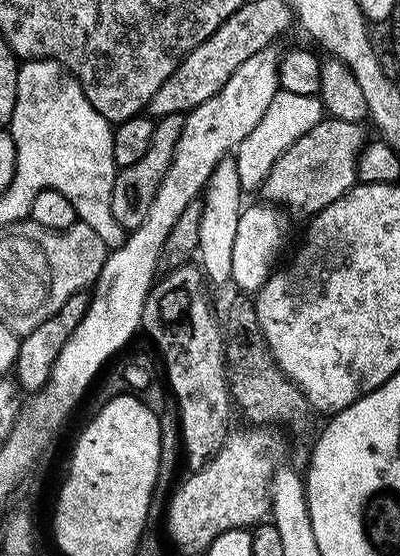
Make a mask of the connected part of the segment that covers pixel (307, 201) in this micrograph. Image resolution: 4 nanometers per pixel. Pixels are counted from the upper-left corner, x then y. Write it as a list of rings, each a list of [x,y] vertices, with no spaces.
[[[324,116],[293,147],[289,147],[277,159],[269,175],[261,182],[262,200],[284,210],[314,215],[329,203],[337,203],[357,184],[359,176],[359,152],[363,150],[369,134],[360,123],[349,123],[336,117]]]

